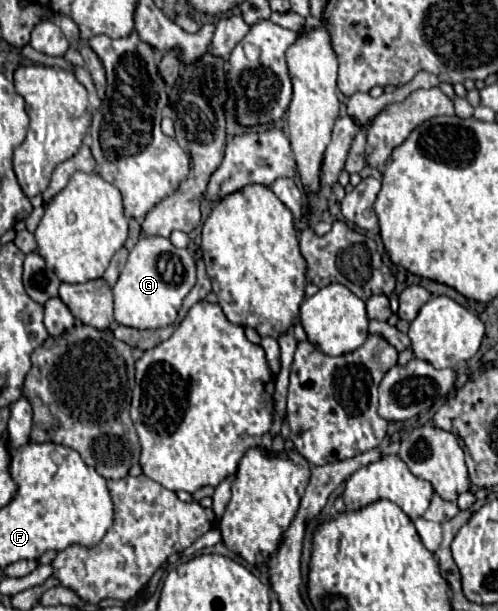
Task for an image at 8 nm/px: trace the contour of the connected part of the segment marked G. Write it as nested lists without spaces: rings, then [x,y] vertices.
[[[142,237],[128,255],[114,291],[114,319],[134,329],[158,329],[176,321],[178,309],[196,283],[196,265],[188,249],[178,249],[164,237]]]

